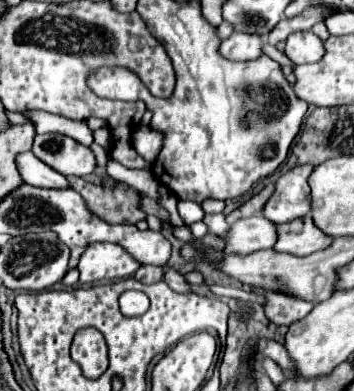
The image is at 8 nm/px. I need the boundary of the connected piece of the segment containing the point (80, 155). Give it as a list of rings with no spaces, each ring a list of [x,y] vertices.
[[[63,134],[35,136],[33,154],[47,166],[53,166],[63,176],[87,176],[95,168],[93,152]]]

